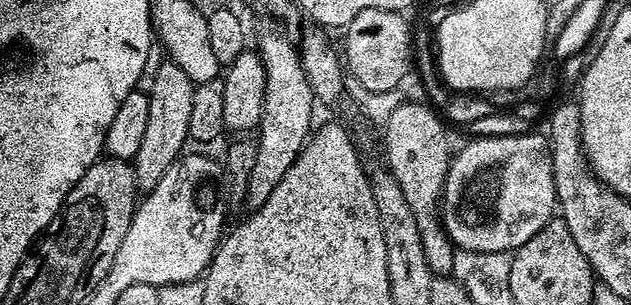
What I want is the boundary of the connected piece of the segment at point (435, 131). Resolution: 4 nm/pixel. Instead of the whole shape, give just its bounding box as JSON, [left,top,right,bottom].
[382,99,456,275]

